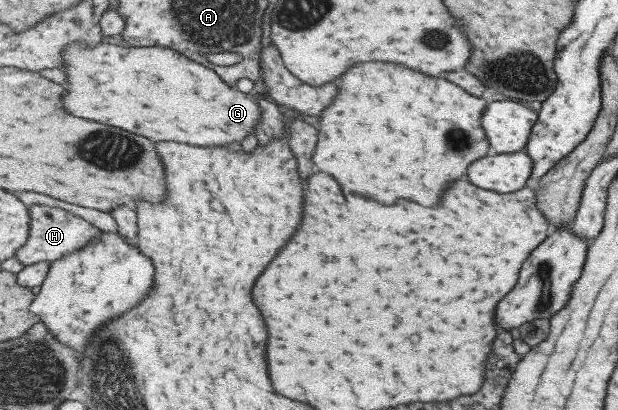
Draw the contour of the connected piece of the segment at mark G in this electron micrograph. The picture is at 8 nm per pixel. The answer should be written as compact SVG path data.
M71 43L67 47L67 73L69 73L69 87L67 87L67 109L71 109L71 113L75 113L77 117L87 117L91 121L99 121L105 125L115 125L121 129L131 129L131 133L143 133L143 137L151 137L153 141L177 141L177 143L189 143L189 145L201 145L201 147L221 147L221 145L229 145L229 143L237 143L247 139L251 133L257 134L257 128L261 121L261 104L255 98L255 91L249 93L241 93L237 89L233 89L231 85L227 85L219 74L209 68L209 65L201 65L198 61L193 61L173 49L167 47L121 47L115 44L99 43L95 45L95 49L87 49L85 43Z

